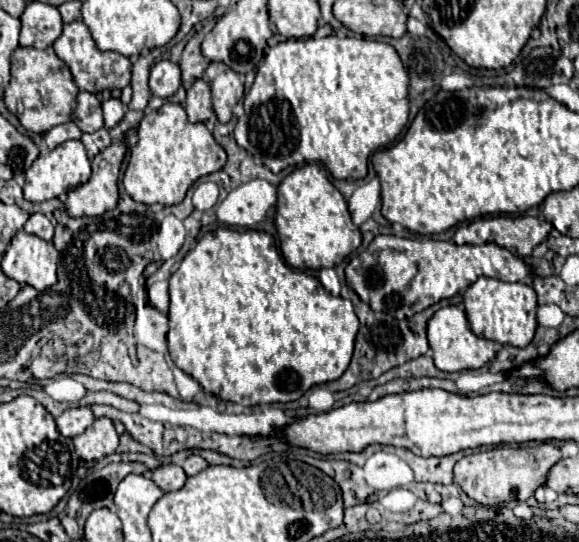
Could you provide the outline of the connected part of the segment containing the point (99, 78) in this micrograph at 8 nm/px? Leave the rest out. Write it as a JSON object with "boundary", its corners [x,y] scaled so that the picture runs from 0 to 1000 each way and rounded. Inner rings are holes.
{"boundary":[[[138,37],[111,44],[104,70],[90,85],[93,85],[93,96],[100,100],[100,107],[107,107],[117,118],[138,166],[152,166],[152,170],[166,173],[176,166],[211,166],[214,159],[225,155],[225,137],[228,137],[225,111],[204,96],[173,96],[159,74],[155,55]]]}

